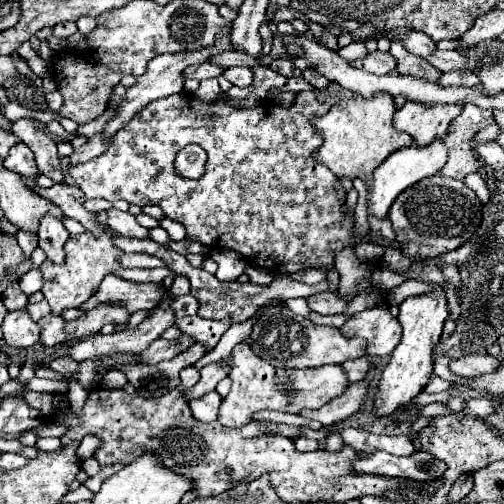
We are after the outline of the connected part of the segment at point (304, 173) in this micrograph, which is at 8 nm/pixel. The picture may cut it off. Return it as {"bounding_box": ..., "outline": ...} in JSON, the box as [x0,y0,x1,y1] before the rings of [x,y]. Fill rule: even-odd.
{"bounding_box":[68,91,358,275],"outline":[[[300,91],[296,95],[296,101],[290,107],[282,107],[282,105],[278,105],[274,101],[272,103],[262,103],[262,105],[254,105],[254,107],[234,107],[234,105],[228,105],[224,99],[216,99],[212,103],[204,103],[204,101],[196,99],[194,95],[190,95],[190,93],[176,93],[176,95],[170,95],[170,97],[152,101],[128,125],[124,125],[124,129],[120,129],[112,137],[110,147],[100,157],[92,159],[92,161],[86,161],[86,163],[80,163],[76,167],[70,167],[68,173],[76,179],[76,183],[80,185],[80,189],[84,191],[86,197],[92,197],[92,199],[100,197],[100,199],[106,199],[106,201],[126,199],[128,203],[134,203],[134,205],[140,205],[140,207],[144,207],[144,205],[158,205],[164,211],[164,217],[168,217],[172,221],[178,221],[178,223],[182,223],[186,227],[186,239],[198,241],[198,243],[202,243],[204,247],[210,247],[210,249],[232,249],[232,251],[238,251],[240,255],[244,255],[248,259],[256,259],[256,265],[260,269],[266,269],[272,275],[290,275],[290,273],[296,273],[296,271],[302,271],[302,269],[308,269],[308,267],[316,267],[318,269],[318,261],[320,261],[320,269],[328,271],[328,269],[334,267],[332,253],[336,249],[346,247],[348,243],[354,245],[358,241],[358,239],[352,237],[354,215],[348,213],[348,219],[346,219],[346,213],[344,213],[344,197],[346,195],[344,195],[344,189],[340,185],[340,179],[326,165],[320,165],[320,163],[316,163],[312,159],[312,153],[322,143],[320,131],[316,131],[316,127],[312,125],[312,117],[318,117],[318,115],[326,113],[328,105],[338,103],[338,99],[342,99],[342,95],[328,95],[324,101],[318,101],[314,91]],[[190,143],[200,145],[208,153],[206,171],[204,171],[204,175],[200,179],[184,179],[184,177],[180,177],[176,173],[176,167],[174,167],[176,153],[180,151],[180,147],[186,147]]]}

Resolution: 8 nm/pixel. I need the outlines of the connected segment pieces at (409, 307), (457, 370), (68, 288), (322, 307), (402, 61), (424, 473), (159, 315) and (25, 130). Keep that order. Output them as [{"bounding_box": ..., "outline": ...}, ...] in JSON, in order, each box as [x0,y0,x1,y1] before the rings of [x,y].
[{"bounding_box":[372,287,448,417],"outline":[[[436,287],[436,293],[408,297],[408,301],[402,301],[400,313],[398,313],[398,321],[402,325],[402,341],[390,355],[390,361],[386,363],[380,383],[372,395],[372,415],[374,417],[392,415],[398,407],[410,403],[430,381],[432,369],[434,369],[432,353],[434,353],[436,343],[440,341],[440,333],[442,333],[446,317],[448,317],[446,293],[440,287]]]},{"bounding_box":[450,353,500,377],"outline":[[[468,353],[468,355],[462,355],[458,359],[452,359],[450,371],[454,375],[460,375],[460,377],[476,377],[476,375],[484,375],[484,373],[498,369],[498,365],[500,365],[500,359],[496,359],[492,355]]]},{"bounding_box":[38,211,124,315],"outline":[[[98,211],[96,221],[104,227],[104,231],[100,235],[94,235],[92,231],[84,231],[80,235],[72,235],[66,241],[66,245],[64,245],[64,251],[66,251],[64,265],[52,265],[46,259],[38,267],[42,271],[42,279],[44,279],[44,285],[42,285],[40,291],[44,293],[52,313],[56,313],[56,315],[62,315],[62,311],[66,311],[66,309],[82,307],[98,291],[98,287],[100,287],[100,283],[106,275],[116,275],[116,271],[122,269],[122,263],[118,259],[124,255],[124,251],[118,249],[112,243],[118,237],[118,233],[114,233],[108,227],[108,213]]]},{"bounding_box":[308,293,350,315],"outline":[[[318,293],[308,297],[308,305],[320,315],[340,315],[350,305],[350,299],[344,299],[338,293]]]},{"bounding_box":[390,41,440,83],"outline":[[[394,41],[390,47],[390,55],[396,59],[396,71],[400,75],[412,75],[412,77],[420,77],[424,81],[436,83],[440,77],[440,71],[432,65],[428,65],[422,57],[416,57],[412,53],[408,53],[408,49],[404,49],[404,45],[400,41]]]},{"bounding_box":[354,451,446,481],"outline":[[[384,451],[376,453],[358,453],[354,461],[354,473],[358,475],[386,475],[386,477],[408,477],[414,481],[432,481],[438,479],[446,465],[436,457],[420,451],[410,457],[396,457]]]},{"bounding_box":[66,299,174,361],"outline":[[[166,299],[158,309],[154,309],[152,317],[144,319],[138,327],[134,329],[126,329],[120,333],[112,333],[112,335],[92,335],[88,339],[82,339],[78,343],[74,343],[72,347],[68,347],[66,357],[78,361],[106,361],[110,355],[138,355],[142,353],[154,339],[158,339],[162,335],[164,329],[168,329],[174,323],[174,313],[168,307],[170,299]]]},{"bounding_box":[12,117,64,183],"outline":[[[32,117],[18,119],[12,123],[12,133],[32,149],[38,171],[54,179],[54,183],[62,183],[64,175],[60,169],[60,155],[56,151],[56,143],[42,129],[42,123]]]}]

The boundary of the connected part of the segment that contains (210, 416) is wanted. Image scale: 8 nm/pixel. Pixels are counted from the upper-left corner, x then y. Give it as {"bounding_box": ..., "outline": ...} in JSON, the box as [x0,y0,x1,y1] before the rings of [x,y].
{"bounding_box":[190,391,222,423],"outline":[[[212,391],[208,393],[206,397],[202,399],[196,399],[196,401],[190,401],[190,409],[192,409],[192,415],[198,419],[198,421],[204,421],[204,423],[212,423],[218,419],[218,409],[220,409],[220,401],[222,397]]]}

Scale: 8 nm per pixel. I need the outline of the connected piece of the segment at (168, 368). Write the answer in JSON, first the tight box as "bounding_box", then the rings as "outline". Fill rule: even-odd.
{"bounding_box":[114,343,204,397],"outline":[[[194,343],[184,353],[178,353],[168,361],[160,361],[158,365],[116,365],[114,369],[122,371],[128,377],[128,383],[132,383],[142,397],[162,397],[180,385],[178,373],[184,367],[194,365],[204,353],[204,345]]]}

